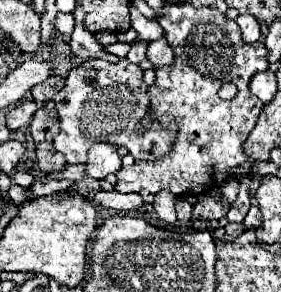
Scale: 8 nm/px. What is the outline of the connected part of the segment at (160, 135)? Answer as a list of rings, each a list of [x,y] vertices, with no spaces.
[[[87,59],[83,65],[69,71],[65,79],[65,87],[55,95],[55,107],[61,121],[61,131],[53,141],[57,153],[63,153],[67,163],[85,163],[87,151],[95,143],[109,143],[121,145],[129,149],[135,159],[159,159],[161,155],[170,152],[177,134],[177,125],[172,123],[164,128],[157,128],[156,123],[151,124],[143,133],[137,133],[137,123],[149,112],[150,99],[147,97],[147,85],[143,83],[143,69],[139,65],[129,63],[127,59],[119,59],[117,63],[109,63],[105,59]]]

